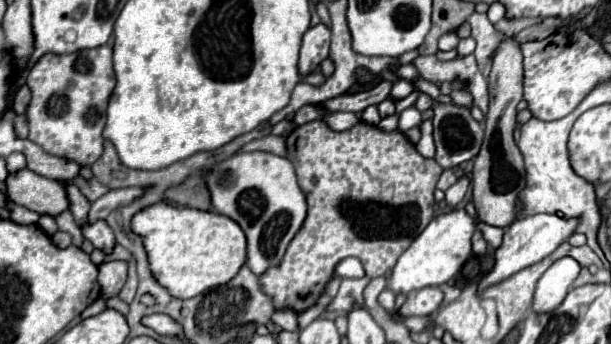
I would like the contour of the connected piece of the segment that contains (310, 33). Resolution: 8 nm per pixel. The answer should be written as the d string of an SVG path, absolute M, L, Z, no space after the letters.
M318 23L314 27L310 27L304 33L304 43L300 49L300 75L308 75L312 73L322 59L328 57L328 49L330 49L330 27L324 23Z

